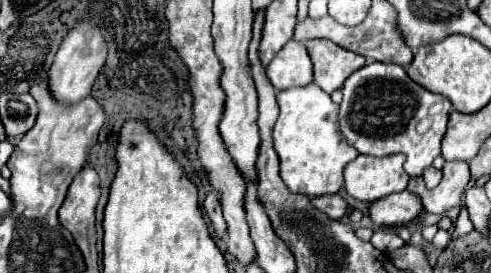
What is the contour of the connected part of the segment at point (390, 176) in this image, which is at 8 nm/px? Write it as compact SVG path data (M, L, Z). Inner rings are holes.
M359 155L345 167L345 189L353 199L363 203L371 203L395 191L405 191L409 175L403 163L403 155Z

